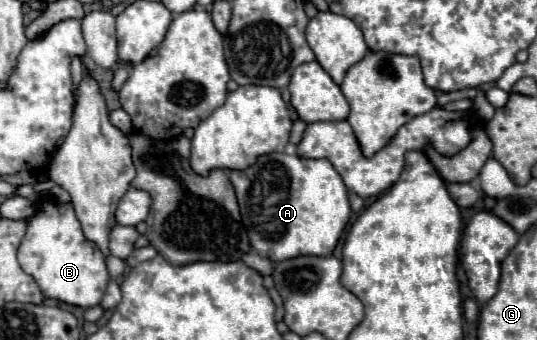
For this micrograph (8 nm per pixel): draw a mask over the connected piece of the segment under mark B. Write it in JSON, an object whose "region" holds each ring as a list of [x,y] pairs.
{"region":[[[54,198],[36,202],[36,212],[28,218],[26,234],[18,248],[18,262],[36,280],[46,298],[80,308],[98,306],[110,280],[104,256],[94,242],[84,238],[72,204],[58,204]]]}

